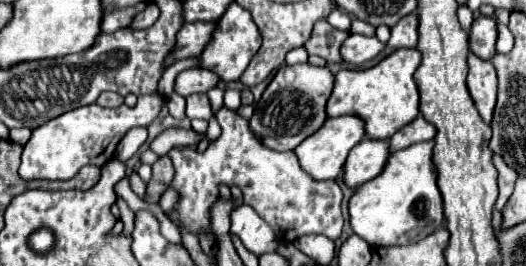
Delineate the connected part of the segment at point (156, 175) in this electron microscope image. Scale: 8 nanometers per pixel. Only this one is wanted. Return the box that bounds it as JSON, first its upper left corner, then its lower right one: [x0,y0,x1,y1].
[146,155,174,201]

